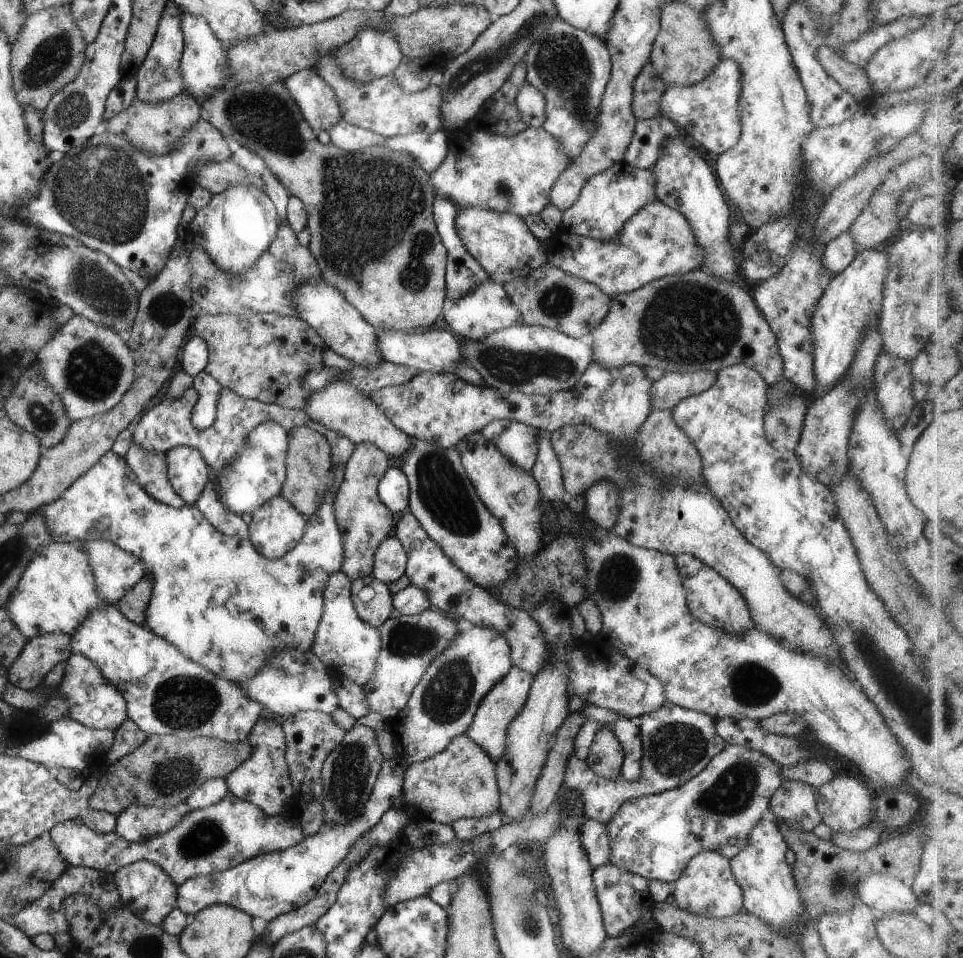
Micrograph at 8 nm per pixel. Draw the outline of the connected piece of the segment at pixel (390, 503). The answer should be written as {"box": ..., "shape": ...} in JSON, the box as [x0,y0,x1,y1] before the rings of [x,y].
{"box":[377,467,410,517],"shape":[[[388,467],[380,479],[377,491],[380,500],[395,516],[398,517],[408,510],[410,487],[408,479],[400,467]]]}

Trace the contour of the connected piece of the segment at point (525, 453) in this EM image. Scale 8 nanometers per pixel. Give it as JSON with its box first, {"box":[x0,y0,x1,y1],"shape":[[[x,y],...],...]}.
{"box":[480,419,539,473],"shape":[[[496,419],[481,428],[480,434],[516,466],[530,473],[539,451],[539,432],[526,423]]]}

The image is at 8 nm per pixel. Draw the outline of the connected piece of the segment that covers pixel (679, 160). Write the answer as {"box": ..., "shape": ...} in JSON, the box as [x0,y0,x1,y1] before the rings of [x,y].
{"box":[651,137,740,280],"shape":[[[676,137],[666,141],[657,162],[651,166],[656,198],[670,208],[678,209],[688,219],[697,243],[703,248],[701,266],[711,267],[712,274],[718,274],[718,278],[736,280],[740,274],[740,263],[730,241],[730,208],[724,202],[721,185],[716,182],[716,175],[706,163],[705,156],[701,157],[696,149],[686,146],[683,140],[684,137]]]}

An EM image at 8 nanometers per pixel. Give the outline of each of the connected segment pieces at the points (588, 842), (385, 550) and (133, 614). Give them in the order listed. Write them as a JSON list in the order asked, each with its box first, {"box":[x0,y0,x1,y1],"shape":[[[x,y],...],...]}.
[{"box":[579,818,611,869],"shape":[[[586,818],[580,826],[579,833],[593,869],[610,862],[611,846],[606,824]]]},{"box":[371,534,407,584],"shape":[[[390,534],[378,545],[371,576],[390,584],[405,574],[407,560],[404,545]]]},{"box":[116,572,154,625],"shape":[[[148,572],[116,603],[126,618],[145,625],[145,610],[151,601],[154,579]]]}]

